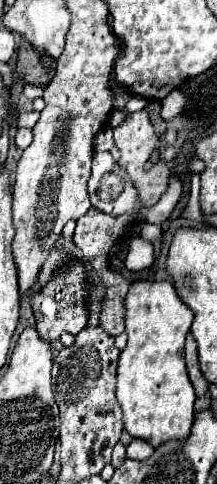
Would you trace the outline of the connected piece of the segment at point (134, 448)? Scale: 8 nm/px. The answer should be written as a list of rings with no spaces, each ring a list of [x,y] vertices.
[[[131,440],[127,446],[127,458],[131,460],[145,460],[153,454],[153,446],[149,446],[145,440]]]

